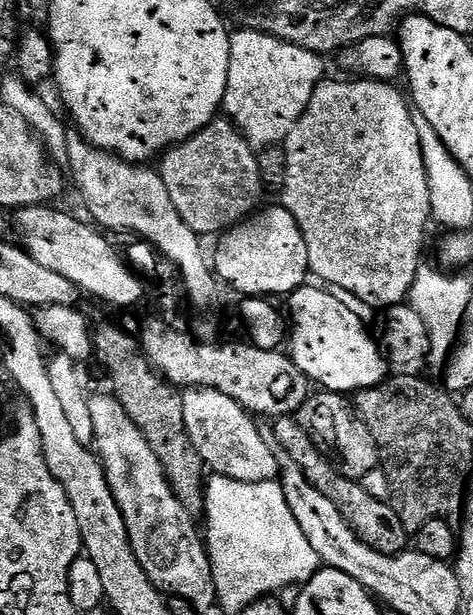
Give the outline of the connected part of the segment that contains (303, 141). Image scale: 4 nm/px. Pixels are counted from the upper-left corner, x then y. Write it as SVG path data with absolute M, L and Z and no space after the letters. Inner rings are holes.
M324 80L313 92L313 100L309 100L309 108L305 108L301 120L297 120L293 132L289 132L285 143L287 175L281 191L281 197L283 197L281 205L291 213L293 220L297 220L297 224L301 228L301 236L305 236L305 248L309 252L309 271L314 277L316 274L320 278L316 278L320 283L345 288L345 292L353 292L353 296L357 296L357 300L365 300L365 304L376 308L386 308L400 305L410 295L413 280L424 261L423 237L427 234L427 222L432 221L429 184L425 172L425 160L421 156L421 144L417 136L413 110L408 99L404 95L403 99L387 82L358 81L330 82L330 80Z

